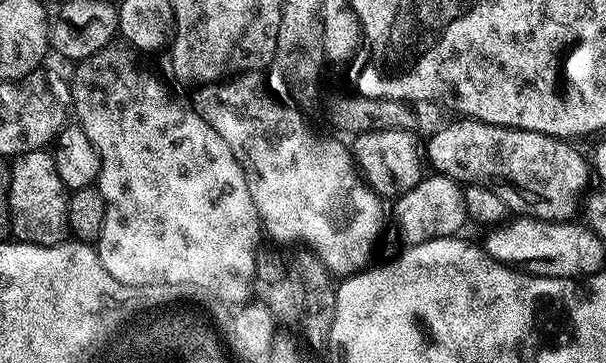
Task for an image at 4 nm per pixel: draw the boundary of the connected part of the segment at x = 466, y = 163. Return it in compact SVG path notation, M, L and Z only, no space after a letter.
M451 121L444 131L429 137L426 142L427 161L436 165L441 174L455 178L461 184L481 186L498 196L502 204L513 215L535 218L537 222L569 222L573 221L576 209L581 209L582 199L589 193L588 175L590 169L583 153L571 150L569 143L557 140L545 134L533 132L505 132L492 125L483 125L478 121Z

